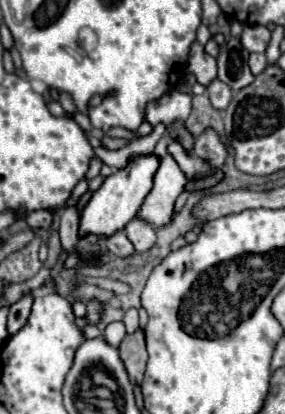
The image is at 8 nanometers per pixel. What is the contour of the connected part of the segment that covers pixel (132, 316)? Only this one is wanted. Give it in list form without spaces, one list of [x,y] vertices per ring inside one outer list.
[[[128,309],[126,315],[124,315],[124,319],[122,319],[122,323],[126,325],[126,333],[128,335],[134,333],[134,331],[138,331],[138,311],[136,309]]]

